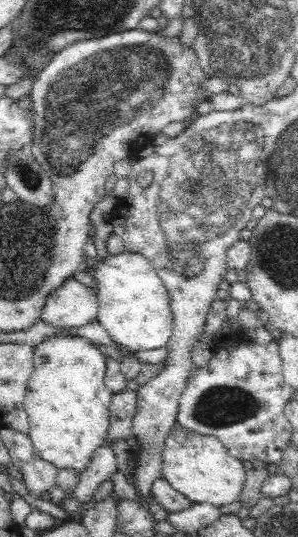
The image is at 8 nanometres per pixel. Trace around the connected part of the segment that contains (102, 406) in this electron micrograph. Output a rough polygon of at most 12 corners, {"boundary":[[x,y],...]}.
{"boundary":[[83,339],[34,347],[27,436],[58,470],[106,443],[104,354]]}

